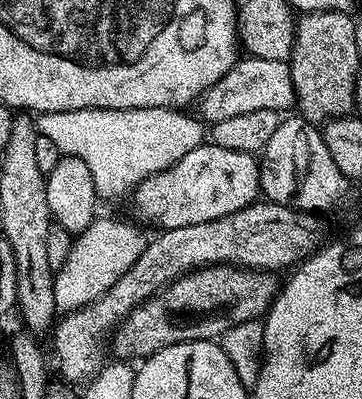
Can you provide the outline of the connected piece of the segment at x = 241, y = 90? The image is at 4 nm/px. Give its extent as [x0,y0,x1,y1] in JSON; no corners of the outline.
[198,56,295,124]

